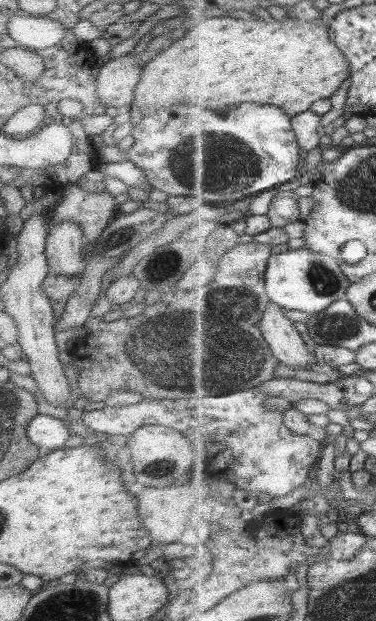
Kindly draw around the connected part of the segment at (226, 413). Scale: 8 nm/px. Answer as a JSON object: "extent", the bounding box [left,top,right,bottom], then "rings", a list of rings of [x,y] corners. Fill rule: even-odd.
{"extent":[81,388,326,498],"rings":[[[253,388],[224,396],[191,397],[191,399],[144,397],[139,403],[133,405],[105,406],[102,409],[84,412],[81,420],[91,430],[106,433],[106,435],[129,436],[137,428],[145,425],[163,425],[177,429],[189,439],[191,446],[197,445],[197,451],[203,451],[203,446],[207,450],[207,458],[209,458],[207,473],[191,474],[192,478],[211,478],[228,487],[236,485],[253,496],[258,497],[263,493],[269,494],[271,498],[279,498],[301,489],[301,486],[309,481],[311,471],[321,460],[326,442],[319,442],[313,437],[298,435],[291,431],[283,422],[285,412],[267,409],[265,403],[269,401],[270,396],[263,388]]]}

